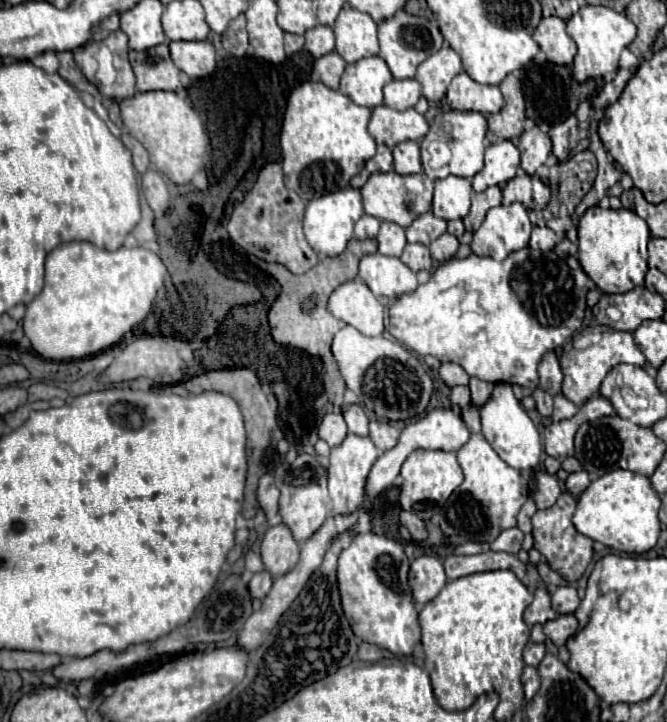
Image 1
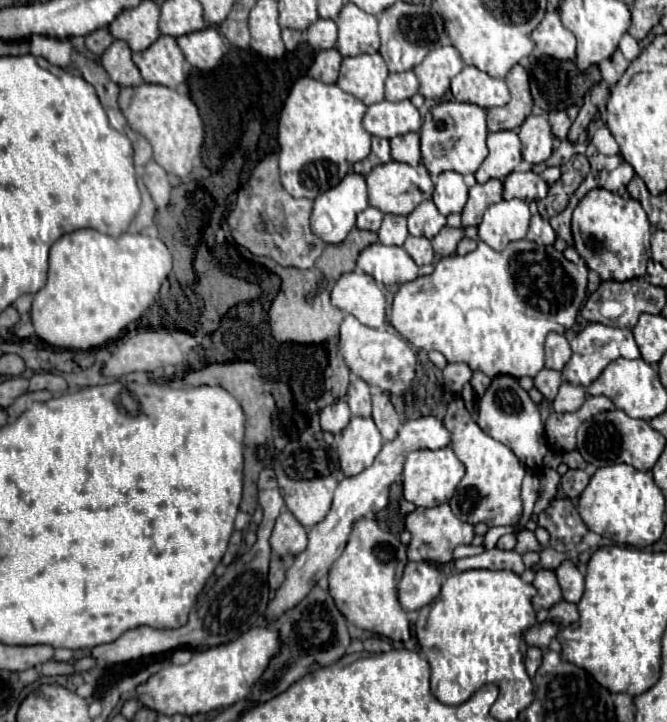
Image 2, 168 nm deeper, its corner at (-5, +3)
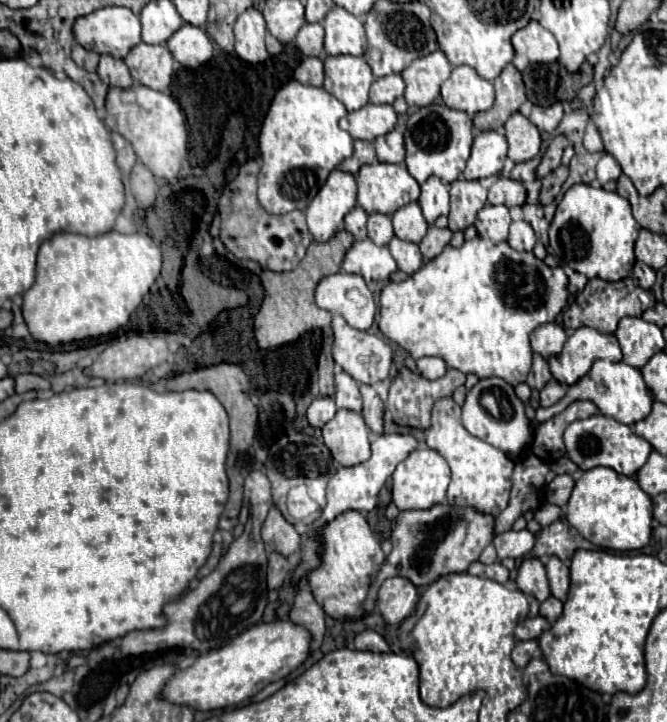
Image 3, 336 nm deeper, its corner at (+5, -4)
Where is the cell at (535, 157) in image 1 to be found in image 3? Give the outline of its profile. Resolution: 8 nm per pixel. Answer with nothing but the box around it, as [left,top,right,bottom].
[505,113,541,163]

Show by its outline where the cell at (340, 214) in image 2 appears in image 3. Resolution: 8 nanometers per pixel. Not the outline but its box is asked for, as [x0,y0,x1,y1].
[305,169,357,241]

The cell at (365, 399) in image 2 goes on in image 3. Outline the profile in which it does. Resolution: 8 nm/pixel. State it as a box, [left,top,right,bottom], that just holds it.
[335,371,361,411]

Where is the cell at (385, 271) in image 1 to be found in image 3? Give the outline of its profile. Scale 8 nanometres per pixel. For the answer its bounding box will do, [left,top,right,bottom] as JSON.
[341,239,397,281]

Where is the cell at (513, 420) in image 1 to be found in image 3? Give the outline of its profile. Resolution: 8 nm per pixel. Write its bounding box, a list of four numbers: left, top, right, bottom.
[461,377,533,459]

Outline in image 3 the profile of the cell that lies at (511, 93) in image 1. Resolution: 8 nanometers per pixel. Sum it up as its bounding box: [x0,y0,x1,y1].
[475,63,525,131]

